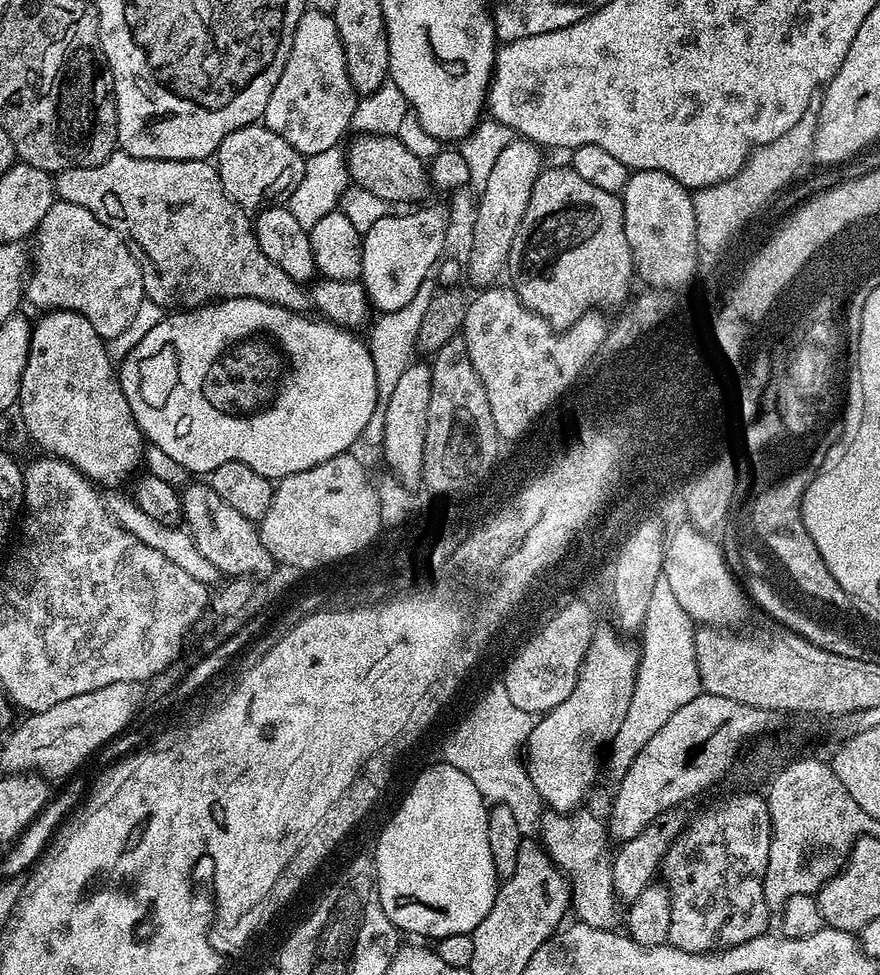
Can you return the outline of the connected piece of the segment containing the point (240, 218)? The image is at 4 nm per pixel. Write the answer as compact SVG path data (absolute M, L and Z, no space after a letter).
M117 150L98 166L55 173L54 183L59 199L90 210L98 222L110 226L110 230L127 238L137 249L144 248L156 271L156 276L148 274L144 277L146 296L159 308L191 310L209 302L250 298L264 300L267 304L281 304L292 312L309 311L309 293L305 289L303 292L297 281L278 270L278 266L262 254L253 217L224 193L215 163L208 160L147 160Z

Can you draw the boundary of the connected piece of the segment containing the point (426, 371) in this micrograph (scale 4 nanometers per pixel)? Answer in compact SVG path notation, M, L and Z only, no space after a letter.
M431 363L408 364L390 398L383 401L382 411L385 414L385 432L383 445L388 447L388 459L392 461L393 468L404 477L412 490L419 489L424 475L424 443L426 442L426 410L430 408L430 374Z

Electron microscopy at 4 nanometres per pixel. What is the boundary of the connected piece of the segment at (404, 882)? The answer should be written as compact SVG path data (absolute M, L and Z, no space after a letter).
M438 762L433 768L417 774L416 781L409 786L404 801L396 808L396 813L383 821L383 825L388 827L388 832L380 828L384 834L384 840L380 840L380 896L384 896L382 910L386 910L386 918L390 918L390 922L401 933L413 932L416 936L467 937L476 929L478 922L482 922L482 918L486 918L486 914L490 914L490 906L494 906L496 897L498 877L494 870L494 858L490 858L490 841L486 839L488 810L489 805L486 803L486 799L462 770L456 769L448 763Z

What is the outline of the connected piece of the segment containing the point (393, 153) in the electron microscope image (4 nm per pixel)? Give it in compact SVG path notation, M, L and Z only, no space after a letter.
M357 135L357 140L346 148L348 175L351 183L365 188L378 198L387 200L389 205L419 203L430 189L427 167L423 159L410 152L403 139L396 136Z

